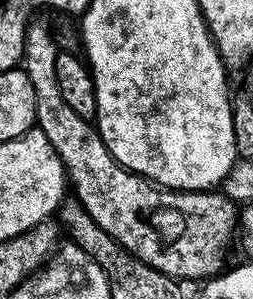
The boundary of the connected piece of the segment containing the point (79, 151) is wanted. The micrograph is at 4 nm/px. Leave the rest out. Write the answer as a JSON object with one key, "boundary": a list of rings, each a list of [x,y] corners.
{"boundary":[[[32,20],[27,26],[27,34],[25,35],[25,47],[23,48],[23,59],[21,68],[27,73],[31,84],[33,85],[33,92],[36,96],[36,117],[35,125],[48,136],[49,143],[53,145],[53,150],[56,151],[63,164],[64,171],[67,176],[70,188],[75,188],[74,196],[85,207],[85,211],[89,211],[89,215],[93,219],[93,223],[97,223],[97,227],[101,227],[101,231],[105,231],[111,238],[116,241],[118,245],[128,249],[131,254],[137,259],[144,261],[149,267],[153,267],[157,271],[161,271],[167,277],[172,279],[180,279],[184,277],[187,281],[202,282],[204,279],[218,276],[224,272],[227,261],[227,248],[232,247],[233,242],[237,237],[237,205],[236,202],[230,201],[229,198],[224,197],[219,191],[184,191],[182,189],[165,189],[155,184],[154,181],[148,181],[145,177],[139,177],[135,173],[131,173],[125,167],[121,167],[121,163],[117,163],[117,159],[113,159],[113,155],[109,155],[109,147],[105,147],[105,143],[101,139],[99,130],[95,128],[94,124],[88,118],[77,115],[77,111],[73,111],[73,107],[69,107],[69,103],[65,103],[65,99],[61,96],[61,86],[57,84],[57,55],[60,49],[55,42],[55,34],[52,26],[43,21]]]}

